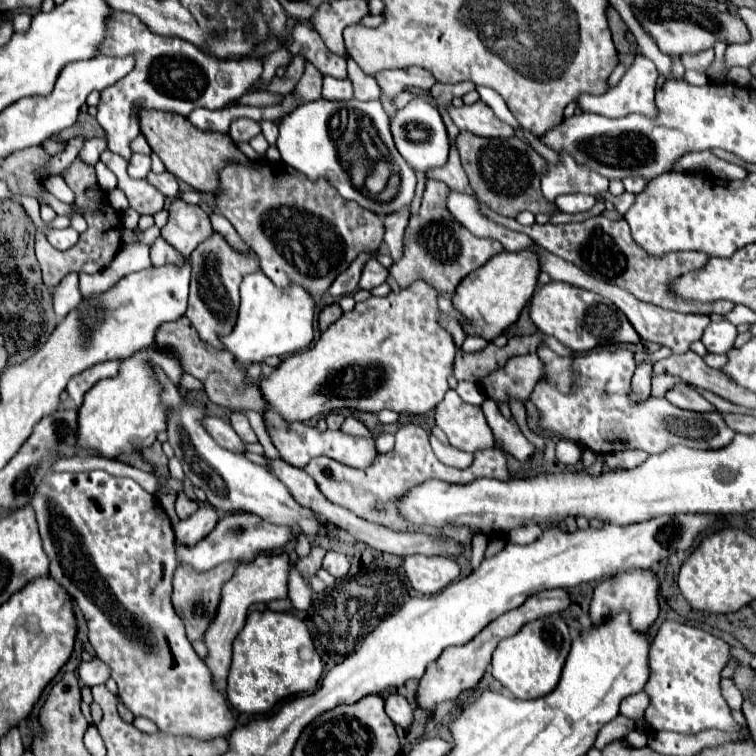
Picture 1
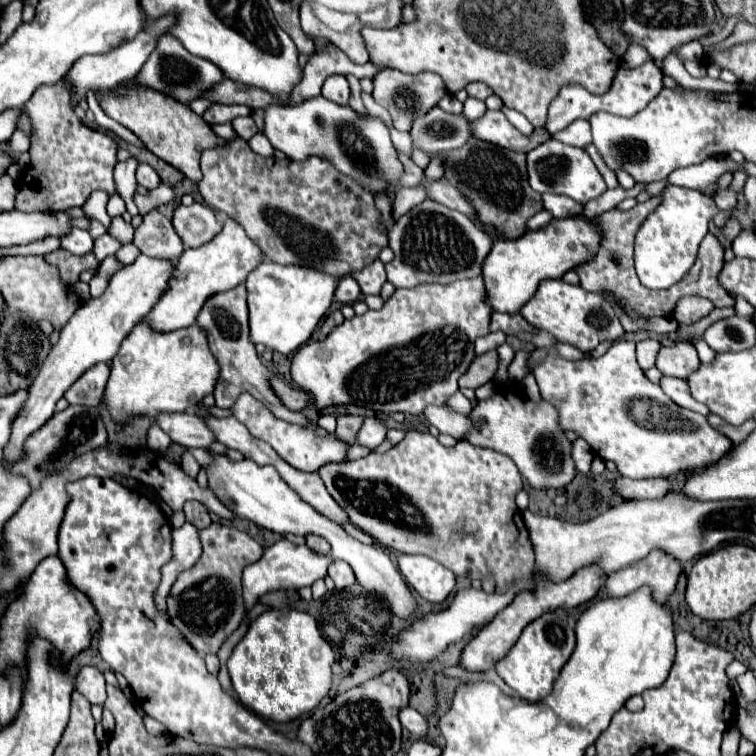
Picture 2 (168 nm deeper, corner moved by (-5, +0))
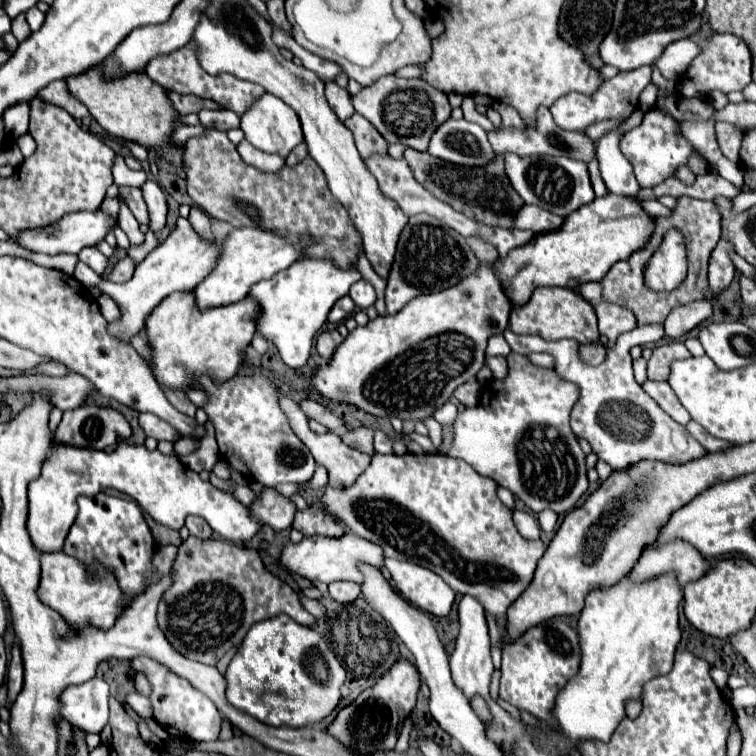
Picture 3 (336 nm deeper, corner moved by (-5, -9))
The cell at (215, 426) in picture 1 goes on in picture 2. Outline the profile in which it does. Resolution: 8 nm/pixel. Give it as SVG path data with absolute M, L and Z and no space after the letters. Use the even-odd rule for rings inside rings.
M173 413L173 415L159 415L157 419L159 427L173 439L173 443L179 443L183 447L203 447L207 449L217 439L213 431L205 425L205 419L201 415L191 413Z

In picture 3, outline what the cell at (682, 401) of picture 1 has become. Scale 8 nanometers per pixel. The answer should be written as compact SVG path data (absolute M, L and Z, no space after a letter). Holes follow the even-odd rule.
M647 380L647 382L643 382L643 386L641 386L673 420L677 420L679 424L687 424L691 418L689 418L689 414L685 412L685 408L681 406L681 402L677 400L677 396L673 394L673 390L669 388L669 384L667 382L651 382L651 380Z

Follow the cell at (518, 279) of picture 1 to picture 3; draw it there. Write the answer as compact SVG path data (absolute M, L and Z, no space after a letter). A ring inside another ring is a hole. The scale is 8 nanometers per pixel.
M605 194L581 206L573 216L567 216L557 232L537 234L535 240L521 248L513 248L505 258L495 262L497 276L505 294L515 306L525 304L539 286L577 288L585 282L599 282L605 272L617 262L629 258L653 234L653 216L649 216L635 196Z

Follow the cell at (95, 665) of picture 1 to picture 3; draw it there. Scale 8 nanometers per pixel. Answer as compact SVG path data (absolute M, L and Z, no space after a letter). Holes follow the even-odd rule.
M101 678L61 692L59 714L83 734L99 734L109 718L109 684Z

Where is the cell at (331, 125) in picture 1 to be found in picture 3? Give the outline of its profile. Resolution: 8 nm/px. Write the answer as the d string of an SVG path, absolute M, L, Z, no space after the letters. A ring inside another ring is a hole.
M271 94L259 96L247 108L247 112L241 116L241 130L245 132L245 140L249 140L253 146L261 148L263 152L275 152L279 156L287 156L299 142L303 142L301 122L297 120L297 114Z

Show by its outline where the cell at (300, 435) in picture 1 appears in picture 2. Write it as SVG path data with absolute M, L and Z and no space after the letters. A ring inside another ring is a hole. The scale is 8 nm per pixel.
M239 395L237 403L231 407L231 411L233 411L233 417L237 417L249 429L249 433L253 437L267 441L279 453L279 457L285 459L295 469L317 471L325 463L345 463L347 461L347 451L351 445L347 441L343 441L341 437L337 437L337 433L329 433L329 431L321 429L319 425L301 427L295 423L287 423L283 419L277 419L251 395Z

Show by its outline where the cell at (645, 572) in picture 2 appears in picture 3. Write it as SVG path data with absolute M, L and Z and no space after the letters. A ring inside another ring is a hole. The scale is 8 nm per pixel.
M673 540L673 544L661 544L661 548L653 548L653 552L643 552L629 578L643 582L665 572L675 572L683 586L701 578L705 570L709 570L709 560L705 560L701 552L685 544L685 540Z

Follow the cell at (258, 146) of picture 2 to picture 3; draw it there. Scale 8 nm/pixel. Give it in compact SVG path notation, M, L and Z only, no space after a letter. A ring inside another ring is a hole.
M243 140L237 146L237 152L241 154L245 164L249 164L249 166L261 170L261 172L277 172L277 170L281 170L285 166L285 158L283 156L261 152L259 148L253 148L247 140Z

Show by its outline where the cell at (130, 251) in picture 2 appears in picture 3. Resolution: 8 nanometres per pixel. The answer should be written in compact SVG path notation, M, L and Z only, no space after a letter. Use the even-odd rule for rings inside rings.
M107 294L99 296L99 298L97 298L97 302L99 302L101 314L105 316L105 320L107 320L107 322L113 322L113 320L119 320L119 318L121 318L117 304L115 304L115 302L113 302L113 300L111 300Z

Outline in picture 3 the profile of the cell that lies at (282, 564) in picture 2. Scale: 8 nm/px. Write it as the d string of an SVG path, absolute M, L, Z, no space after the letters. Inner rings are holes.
M343 534L339 538L325 538L325 536L305 536L299 544L285 546L281 554L281 568L295 572L307 580L321 580L325 584L335 580L353 580L357 584L363 582L363 574L359 572L359 564L369 564L373 568L383 570L383 548L359 538L355 534Z

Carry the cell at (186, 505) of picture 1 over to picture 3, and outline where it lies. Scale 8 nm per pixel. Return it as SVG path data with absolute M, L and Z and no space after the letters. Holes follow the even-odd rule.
M189 516L187 522L185 522L185 526L189 528L189 532L191 532L193 536L197 536L197 538L201 538L201 540L211 538L211 534L213 534L211 526L209 526L203 518L199 518L199 516Z

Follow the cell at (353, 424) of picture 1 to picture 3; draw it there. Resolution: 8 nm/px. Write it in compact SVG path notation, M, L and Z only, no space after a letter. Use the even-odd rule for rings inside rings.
M381 430L375 432L375 452L379 454L393 454L393 442L387 434L383 434Z

